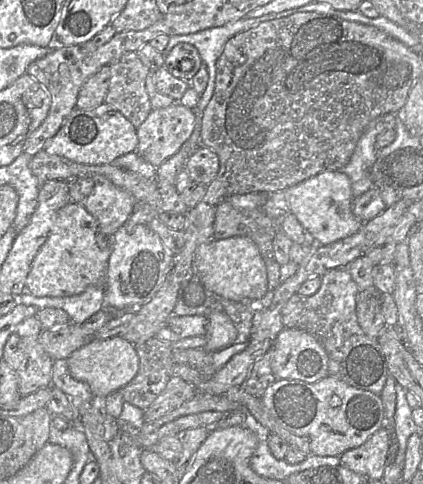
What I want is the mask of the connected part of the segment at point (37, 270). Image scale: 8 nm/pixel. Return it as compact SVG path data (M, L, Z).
M70 202L55 214L48 238L32 262L24 293L35 297L70 297L92 285L104 286L110 254L111 237L100 230L83 206Z

